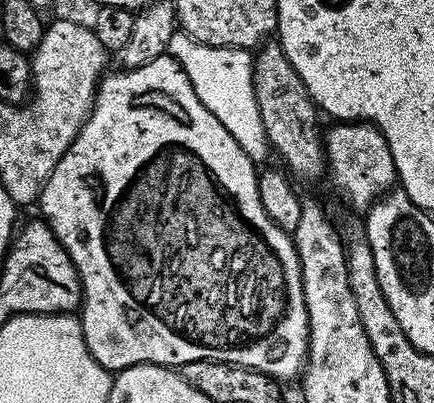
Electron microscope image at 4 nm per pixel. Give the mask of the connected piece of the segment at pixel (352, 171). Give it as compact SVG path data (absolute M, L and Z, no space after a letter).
M334 122L324 132L324 147L326 150L326 166L328 180L334 183L334 188L354 208L369 209L376 200L381 200L387 192L395 187L398 171L392 158L392 150L388 150L388 142L379 128L365 122Z

